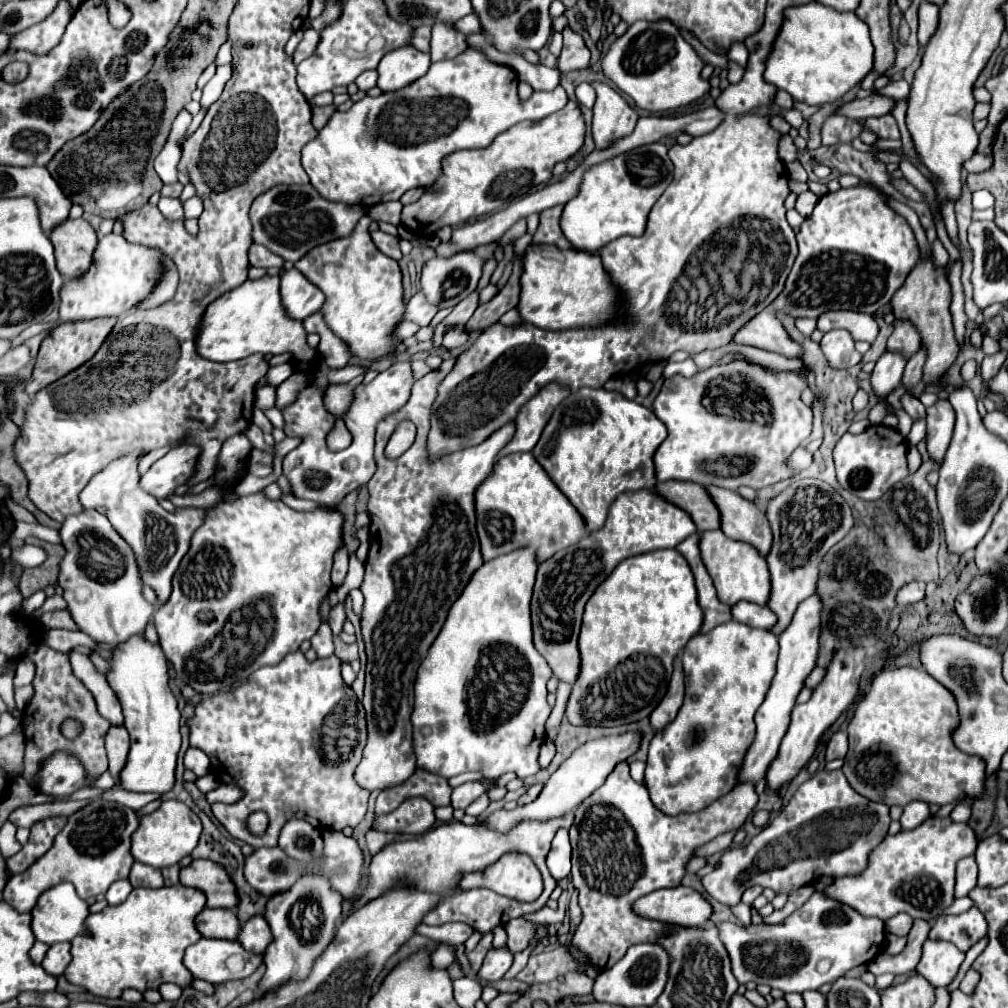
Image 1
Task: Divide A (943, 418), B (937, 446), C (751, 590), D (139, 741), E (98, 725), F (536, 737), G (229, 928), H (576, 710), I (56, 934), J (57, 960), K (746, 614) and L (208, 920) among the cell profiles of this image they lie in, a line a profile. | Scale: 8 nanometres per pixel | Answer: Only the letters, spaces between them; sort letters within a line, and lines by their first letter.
A B
C
D
E
F
G L
H
I
J
K

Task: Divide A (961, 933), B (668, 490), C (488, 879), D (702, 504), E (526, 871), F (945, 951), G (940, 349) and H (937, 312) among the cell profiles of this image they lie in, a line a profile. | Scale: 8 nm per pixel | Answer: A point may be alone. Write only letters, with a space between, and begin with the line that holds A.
A
B D
C E
F
G H

